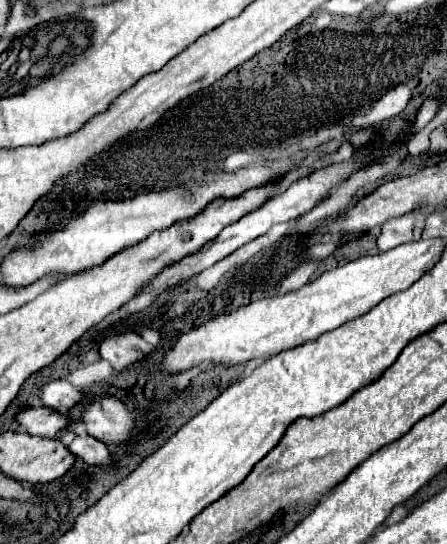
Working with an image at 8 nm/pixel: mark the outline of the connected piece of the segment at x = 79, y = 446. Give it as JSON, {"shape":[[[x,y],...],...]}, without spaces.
{"shape":[[[76,436],[70,444],[68,444],[68,450],[84,460],[88,466],[108,466],[112,464],[110,460],[110,452],[106,448],[106,444],[102,444],[100,440],[92,438],[92,436]]]}

